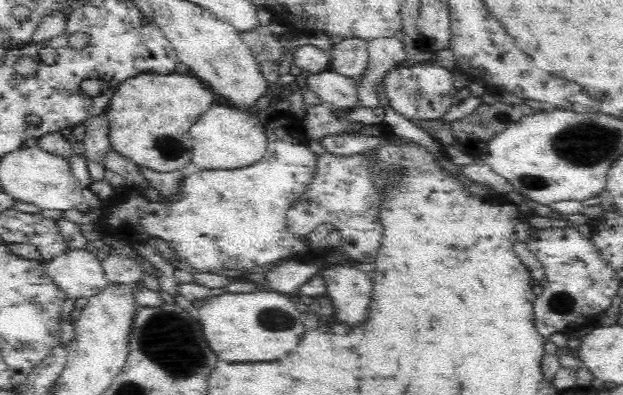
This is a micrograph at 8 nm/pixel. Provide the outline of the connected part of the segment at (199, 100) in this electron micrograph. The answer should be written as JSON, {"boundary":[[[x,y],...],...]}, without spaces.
{"boundary":[[[144,71],[118,85],[104,113],[109,123],[111,149],[133,161],[139,168],[169,173],[192,161],[190,128],[214,103],[214,92],[208,91],[199,78],[187,74]]]}

